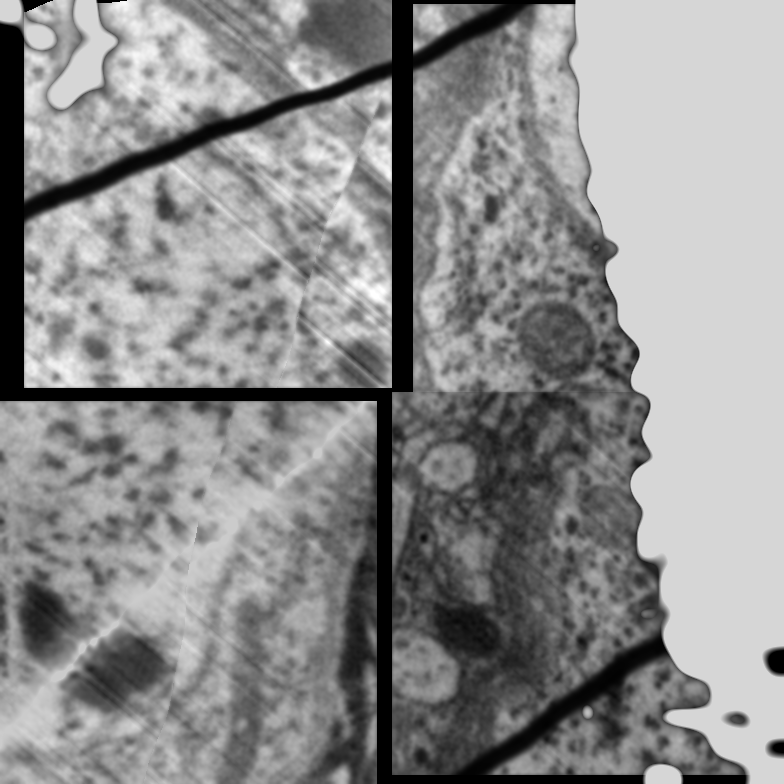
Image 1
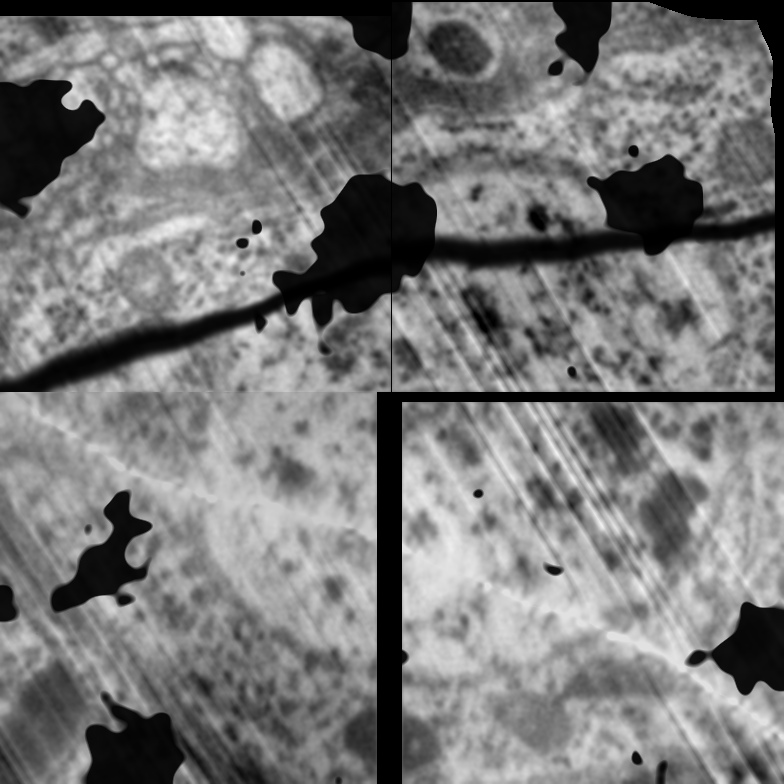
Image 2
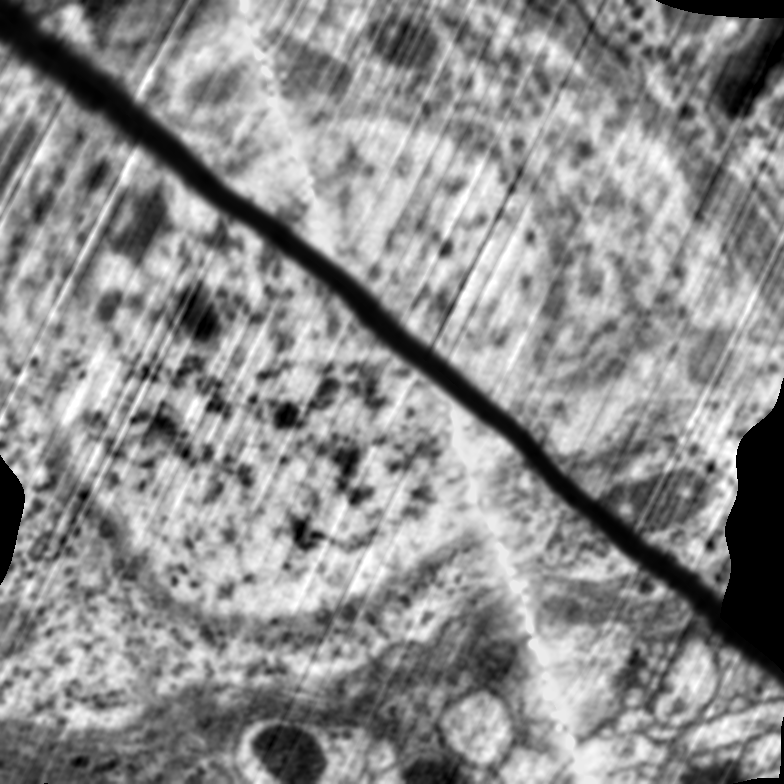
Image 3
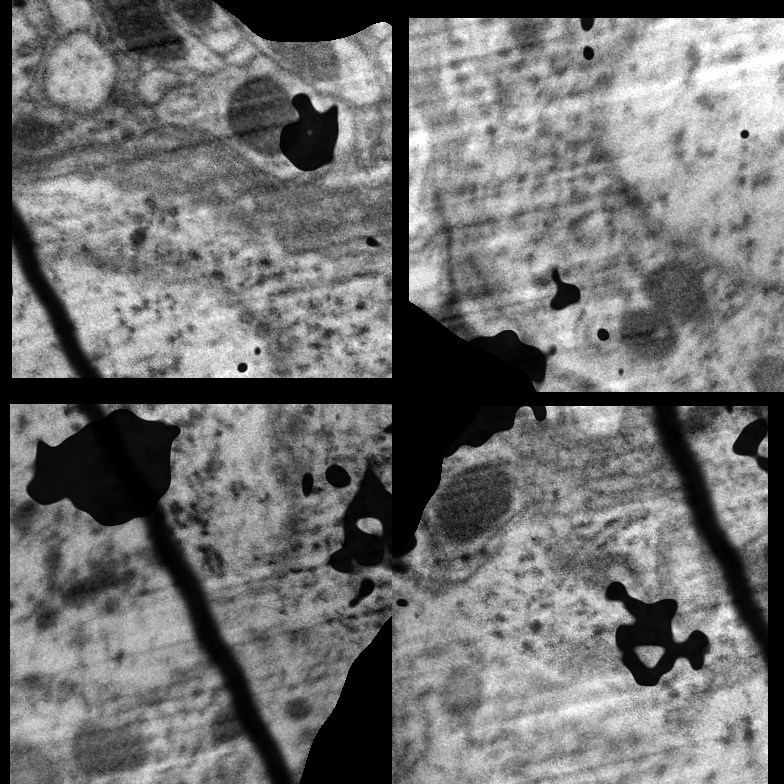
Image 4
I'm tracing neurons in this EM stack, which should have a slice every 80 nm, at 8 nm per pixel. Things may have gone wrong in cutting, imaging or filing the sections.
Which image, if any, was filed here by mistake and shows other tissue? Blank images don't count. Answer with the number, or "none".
none

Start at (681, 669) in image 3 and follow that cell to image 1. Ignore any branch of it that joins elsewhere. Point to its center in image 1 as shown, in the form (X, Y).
(447, 467)

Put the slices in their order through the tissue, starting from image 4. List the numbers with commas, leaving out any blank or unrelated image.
4, 3, 2, 1

